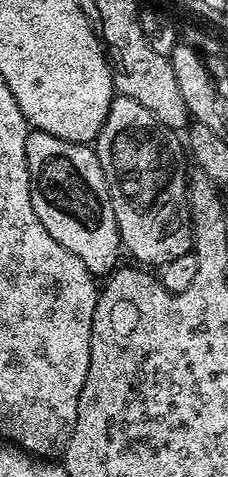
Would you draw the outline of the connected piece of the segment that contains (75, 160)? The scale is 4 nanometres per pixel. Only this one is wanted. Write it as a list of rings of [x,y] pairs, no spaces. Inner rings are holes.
[[[32,129],[26,139],[26,163],[30,175],[30,199],[34,203],[34,215],[38,215],[42,227],[46,227],[50,236],[58,239],[58,243],[62,243],[70,255],[78,255],[78,259],[86,263],[92,274],[111,274],[117,268],[116,260],[122,257],[122,246],[106,175],[95,148],[91,144],[70,143],[66,139],[43,133],[41,129]]]

